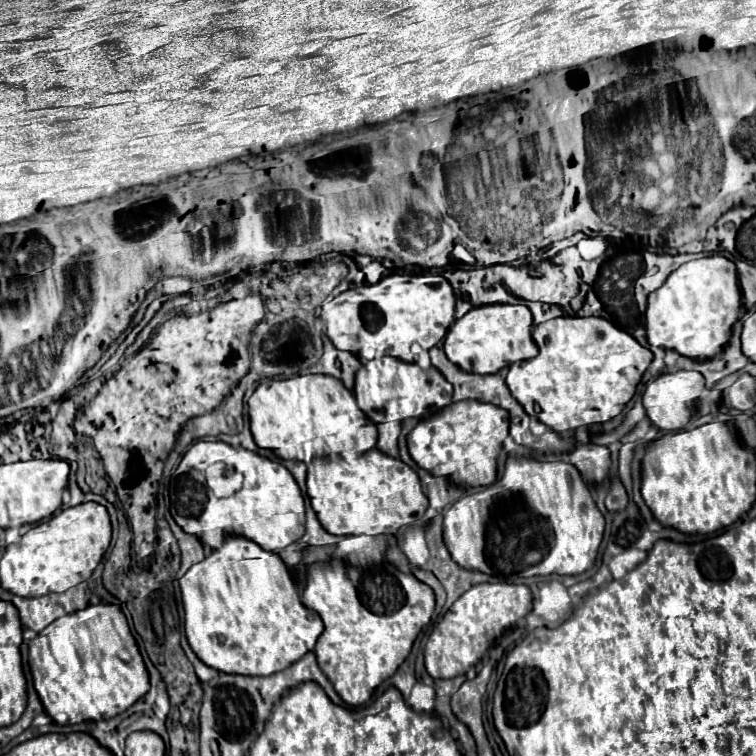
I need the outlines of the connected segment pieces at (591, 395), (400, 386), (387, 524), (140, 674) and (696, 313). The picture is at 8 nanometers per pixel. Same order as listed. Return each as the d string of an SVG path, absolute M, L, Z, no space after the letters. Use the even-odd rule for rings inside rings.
M553 318L533 328L533 340L539 346L539 356L513 364L507 374L507 386L529 416L535 416L555 432L567 432L619 416L625 404L633 398L635 388L653 358L653 354L631 334L615 328L605 318Z
M381 356L365 362L355 374L355 398L359 408L375 424L381 422L401 422L405 418L421 418L429 410L439 410L451 404L453 386L437 368L423 370L417 364L401 362L393 356Z
M373 448L365 454L327 454L313 458L307 468L307 494L317 518L329 534L349 536L349 534L395 534L401 526L415 524L427 510L429 502L425 498L421 480L415 470L411 470L399 458L389 458L381 450ZM338 455L342 458L337 458ZM354 459L351 464L346 461Z
M117 604L87 606L51 622L29 642L29 666L43 708L57 724L113 718L149 690L145 662Z
M705 256L691 260L669 274L665 284L649 294L647 340L651 346L677 350L681 356L707 360L717 356L731 338L731 326L741 310L737 270L725 256Z

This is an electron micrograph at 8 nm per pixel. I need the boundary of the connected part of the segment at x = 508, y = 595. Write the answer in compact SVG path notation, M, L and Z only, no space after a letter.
M477 584L461 594L433 628L425 644L425 668L433 678L455 678L475 666L487 648L513 624L531 612L531 590L525 584Z

